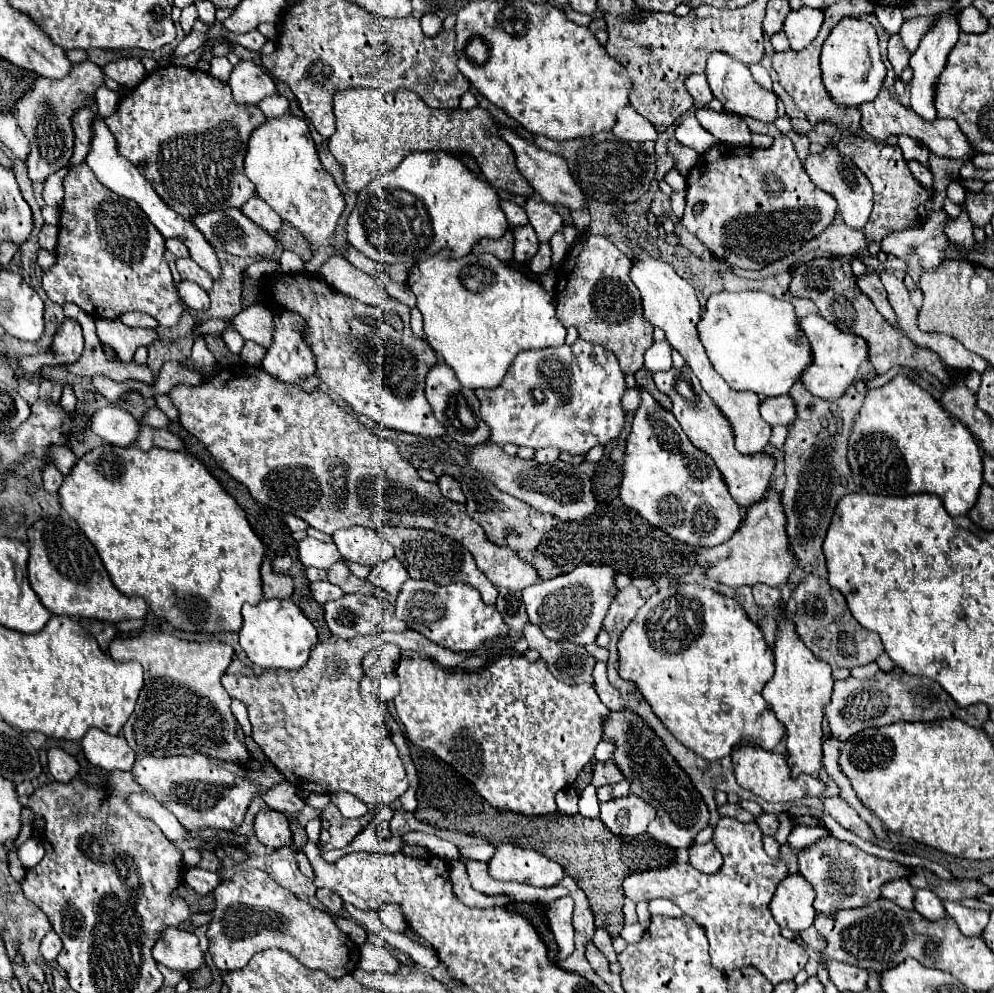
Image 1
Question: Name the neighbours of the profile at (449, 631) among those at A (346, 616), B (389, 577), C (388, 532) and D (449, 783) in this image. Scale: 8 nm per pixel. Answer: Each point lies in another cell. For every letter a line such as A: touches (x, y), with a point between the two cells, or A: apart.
A: touches (400, 619)
B: touches (402, 586)
C: touches (454, 582)
D: apart

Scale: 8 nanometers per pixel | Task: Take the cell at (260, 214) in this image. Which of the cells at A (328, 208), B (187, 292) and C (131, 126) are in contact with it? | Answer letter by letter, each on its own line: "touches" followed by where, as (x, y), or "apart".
A: touches (270, 207)
B: apart
C: touches (246, 200)

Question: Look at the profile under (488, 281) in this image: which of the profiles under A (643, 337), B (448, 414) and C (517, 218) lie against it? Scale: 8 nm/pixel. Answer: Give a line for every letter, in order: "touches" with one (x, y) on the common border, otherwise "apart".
A: touches (556, 314)
B: touches (455, 375)
C: apart

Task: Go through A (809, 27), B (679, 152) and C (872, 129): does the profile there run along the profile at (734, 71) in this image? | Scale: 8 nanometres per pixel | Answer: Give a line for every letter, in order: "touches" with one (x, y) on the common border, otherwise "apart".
A: apart
B: apart
C: apart

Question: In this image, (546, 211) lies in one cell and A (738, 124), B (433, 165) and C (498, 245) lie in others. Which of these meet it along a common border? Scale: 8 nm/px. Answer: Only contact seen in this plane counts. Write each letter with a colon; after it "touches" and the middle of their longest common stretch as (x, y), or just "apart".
A: apart
B: apart
C: apart

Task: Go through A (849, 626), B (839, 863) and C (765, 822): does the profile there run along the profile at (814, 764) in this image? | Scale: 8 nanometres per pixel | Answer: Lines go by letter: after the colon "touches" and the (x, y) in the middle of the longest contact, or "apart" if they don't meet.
A: touches (802, 641)
B: apart
C: apart

